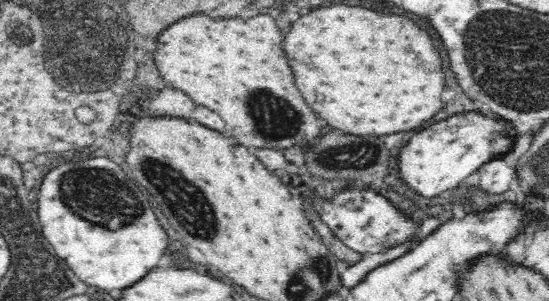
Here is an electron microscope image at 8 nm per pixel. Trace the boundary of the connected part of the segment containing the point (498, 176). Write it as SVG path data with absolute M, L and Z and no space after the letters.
M504 156L483 163L476 172L480 181L478 188L497 194L509 190L511 182L518 177L517 169L509 166Z

